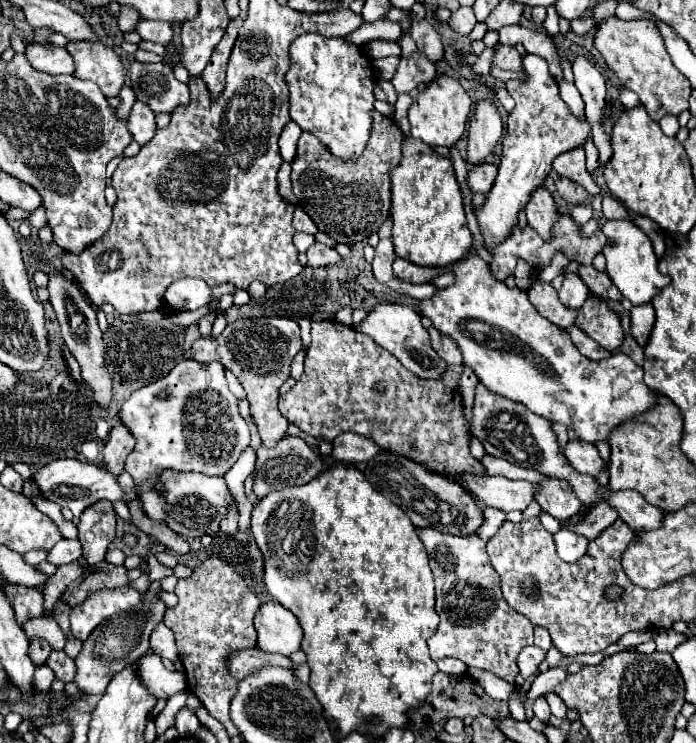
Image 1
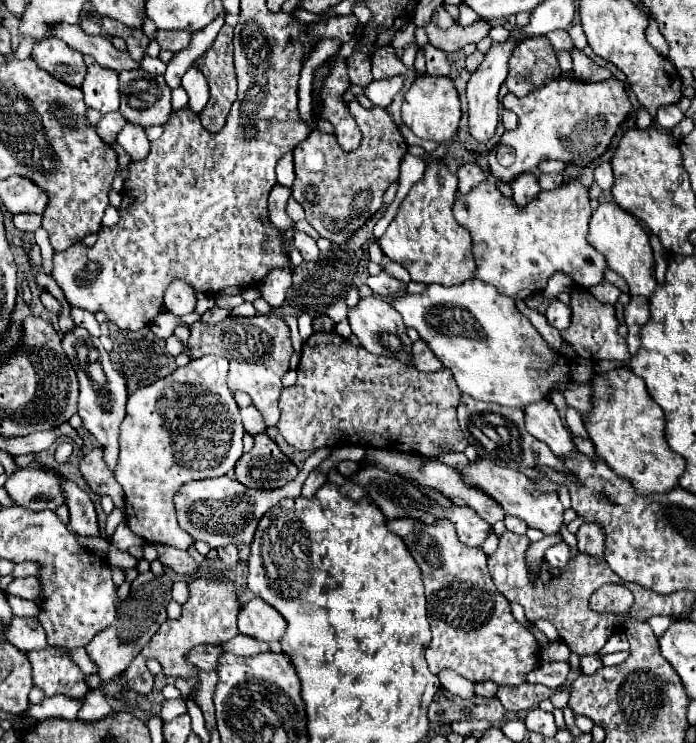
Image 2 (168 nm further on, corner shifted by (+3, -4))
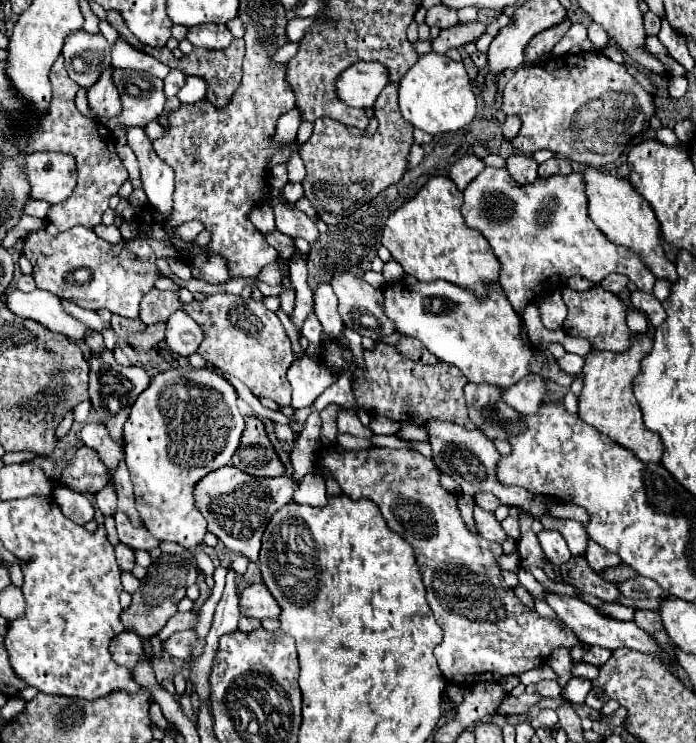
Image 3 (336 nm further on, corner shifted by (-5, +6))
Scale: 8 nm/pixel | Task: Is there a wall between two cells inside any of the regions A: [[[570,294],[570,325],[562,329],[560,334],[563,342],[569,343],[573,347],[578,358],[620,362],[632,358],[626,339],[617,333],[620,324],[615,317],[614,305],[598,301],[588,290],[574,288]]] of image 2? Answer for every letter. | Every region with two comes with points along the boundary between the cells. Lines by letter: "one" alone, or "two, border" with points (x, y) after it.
A: one

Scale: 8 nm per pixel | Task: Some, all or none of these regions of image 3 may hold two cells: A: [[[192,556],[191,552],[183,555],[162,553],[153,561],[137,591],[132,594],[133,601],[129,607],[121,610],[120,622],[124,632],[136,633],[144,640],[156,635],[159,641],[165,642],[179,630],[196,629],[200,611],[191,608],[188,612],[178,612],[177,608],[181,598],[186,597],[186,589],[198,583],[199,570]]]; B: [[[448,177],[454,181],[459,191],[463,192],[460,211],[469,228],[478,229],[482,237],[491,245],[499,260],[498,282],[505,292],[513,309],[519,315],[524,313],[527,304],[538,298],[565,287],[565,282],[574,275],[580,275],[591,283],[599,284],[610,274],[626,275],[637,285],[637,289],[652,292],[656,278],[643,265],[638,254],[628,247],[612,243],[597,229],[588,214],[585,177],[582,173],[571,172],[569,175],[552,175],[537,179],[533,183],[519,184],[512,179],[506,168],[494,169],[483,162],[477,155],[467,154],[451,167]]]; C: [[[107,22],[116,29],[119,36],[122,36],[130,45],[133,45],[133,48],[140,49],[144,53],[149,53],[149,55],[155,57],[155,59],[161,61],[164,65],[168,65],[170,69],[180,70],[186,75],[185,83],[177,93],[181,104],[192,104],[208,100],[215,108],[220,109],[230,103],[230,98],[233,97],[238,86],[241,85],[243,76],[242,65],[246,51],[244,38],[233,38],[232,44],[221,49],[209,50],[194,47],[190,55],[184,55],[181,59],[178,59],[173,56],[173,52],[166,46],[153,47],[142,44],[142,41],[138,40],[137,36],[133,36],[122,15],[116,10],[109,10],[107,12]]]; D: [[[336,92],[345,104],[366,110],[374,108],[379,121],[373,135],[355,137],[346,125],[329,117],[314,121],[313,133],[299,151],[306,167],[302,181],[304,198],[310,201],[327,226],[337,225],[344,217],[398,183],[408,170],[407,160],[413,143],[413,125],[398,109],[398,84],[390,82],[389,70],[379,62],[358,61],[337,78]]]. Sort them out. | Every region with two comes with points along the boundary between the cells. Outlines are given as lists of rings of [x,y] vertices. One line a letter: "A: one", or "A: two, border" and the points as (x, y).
A: two, border (178, 612), (175, 612), (166, 621), (157, 635)
B: two, border (486, 166), (474, 179), (462, 191)
C: two, border (186, 76), (199, 75), (205, 81), (208, 85), (206, 99)
D: two, border (390, 82), (380, 91), (372, 104), (373, 107)

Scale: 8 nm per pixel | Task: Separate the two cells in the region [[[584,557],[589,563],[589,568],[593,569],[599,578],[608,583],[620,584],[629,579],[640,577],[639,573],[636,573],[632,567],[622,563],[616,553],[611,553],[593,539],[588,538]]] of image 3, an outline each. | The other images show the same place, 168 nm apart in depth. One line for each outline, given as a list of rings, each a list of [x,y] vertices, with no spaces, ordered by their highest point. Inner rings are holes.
[[[588,538],[584,557],[589,563],[589,568],[596,573],[602,573],[607,568],[616,568],[616,565],[622,564],[620,557],[616,553],[611,553],[590,538]]]
[[[626,563],[616,565],[616,568],[607,568],[606,571],[596,574],[599,578],[603,579],[603,581],[612,584],[620,584],[629,579],[640,577],[639,573],[636,573],[635,570],[629,567],[629,565],[626,565]]]

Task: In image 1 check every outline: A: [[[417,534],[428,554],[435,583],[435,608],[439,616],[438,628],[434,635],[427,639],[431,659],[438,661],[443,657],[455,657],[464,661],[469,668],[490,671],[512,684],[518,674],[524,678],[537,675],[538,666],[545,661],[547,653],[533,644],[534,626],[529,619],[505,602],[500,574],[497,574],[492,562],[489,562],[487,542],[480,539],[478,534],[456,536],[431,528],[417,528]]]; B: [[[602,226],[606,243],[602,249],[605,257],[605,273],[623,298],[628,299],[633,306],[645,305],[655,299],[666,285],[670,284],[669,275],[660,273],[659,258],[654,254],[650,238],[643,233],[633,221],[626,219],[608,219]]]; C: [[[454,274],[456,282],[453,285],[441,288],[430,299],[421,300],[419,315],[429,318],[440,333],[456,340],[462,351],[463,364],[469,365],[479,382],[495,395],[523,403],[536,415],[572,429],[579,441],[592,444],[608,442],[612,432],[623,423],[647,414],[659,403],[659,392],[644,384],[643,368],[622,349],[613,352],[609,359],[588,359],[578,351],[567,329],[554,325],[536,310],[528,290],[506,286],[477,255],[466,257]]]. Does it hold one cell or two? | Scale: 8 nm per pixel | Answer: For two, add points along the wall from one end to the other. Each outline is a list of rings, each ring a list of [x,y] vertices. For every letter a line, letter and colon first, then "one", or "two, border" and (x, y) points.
A: two, border (532, 644), (527, 645), (517, 655), (516, 663), (521, 673)
B: one
C: one

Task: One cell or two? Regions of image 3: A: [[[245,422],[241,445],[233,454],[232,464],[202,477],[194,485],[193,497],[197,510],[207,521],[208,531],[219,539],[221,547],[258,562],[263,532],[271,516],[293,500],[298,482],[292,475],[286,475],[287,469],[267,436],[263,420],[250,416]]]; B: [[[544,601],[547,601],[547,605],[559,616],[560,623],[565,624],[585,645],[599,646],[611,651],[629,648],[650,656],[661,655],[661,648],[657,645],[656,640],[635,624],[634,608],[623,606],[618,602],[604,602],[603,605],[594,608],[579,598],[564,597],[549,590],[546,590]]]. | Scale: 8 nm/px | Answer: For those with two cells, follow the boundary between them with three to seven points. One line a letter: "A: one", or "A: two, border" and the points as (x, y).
A: two, border (231, 464), (244, 472), (258, 477), (285, 475)
B: two, border (594, 609), (620, 620), (633, 621)

